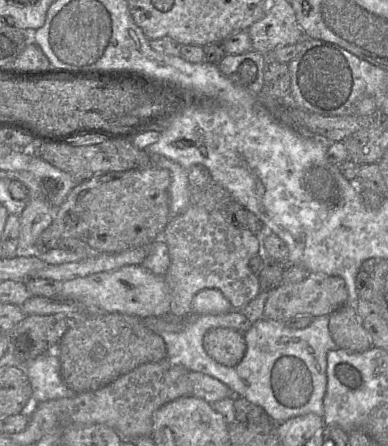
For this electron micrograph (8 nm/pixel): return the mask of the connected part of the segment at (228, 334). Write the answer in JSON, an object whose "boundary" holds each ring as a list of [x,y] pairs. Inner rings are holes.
{"boundary":[[[213,328],[203,337],[206,354],[215,362],[226,366],[237,366],[245,356],[244,335],[231,328]]]}

